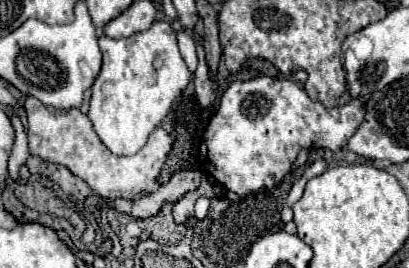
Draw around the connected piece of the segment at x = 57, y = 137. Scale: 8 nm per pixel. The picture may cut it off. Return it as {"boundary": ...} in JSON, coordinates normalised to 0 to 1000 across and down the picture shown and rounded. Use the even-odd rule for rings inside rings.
{"boundary":[[[68,362],[59,399],[68,429],[68,556],[78,578],[166,623],[186,660],[205,668],[254,743],[303,735],[335,746],[377,713],[377,683],[421,556],[421,511],[396,474],[372,489],[362,534],[333,578],[289,586],[269,571],[259,541],[249,541],[244,511],[230,496],[225,451],[191,407],[127,414],[83,362]]]}

